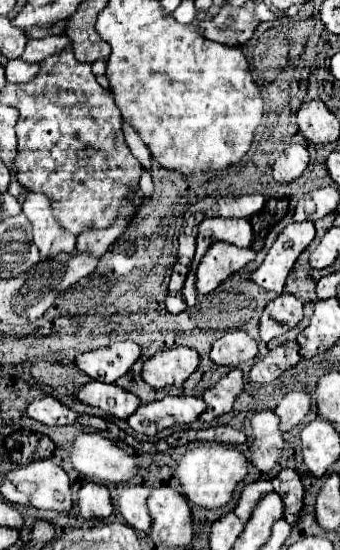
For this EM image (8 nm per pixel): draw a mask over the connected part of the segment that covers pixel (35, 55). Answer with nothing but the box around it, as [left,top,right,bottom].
[21,34,71,62]

